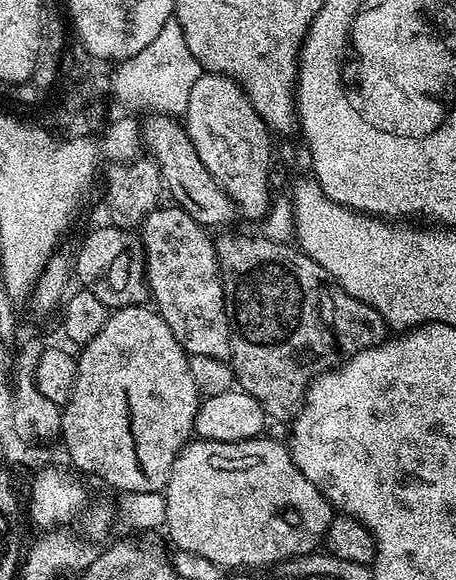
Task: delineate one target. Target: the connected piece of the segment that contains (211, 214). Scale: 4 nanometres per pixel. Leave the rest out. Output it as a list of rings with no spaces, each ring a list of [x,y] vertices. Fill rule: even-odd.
[[[163,114],[149,115],[142,124],[142,144],[147,155],[155,159],[161,172],[163,187],[167,194],[169,192],[172,195],[171,203],[175,207],[186,210],[190,218],[209,230],[215,230],[230,223],[232,219],[237,219],[236,204],[214,182],[210,172],[202,164],[202,159],[198,158],[198,151],[179,119]]]

